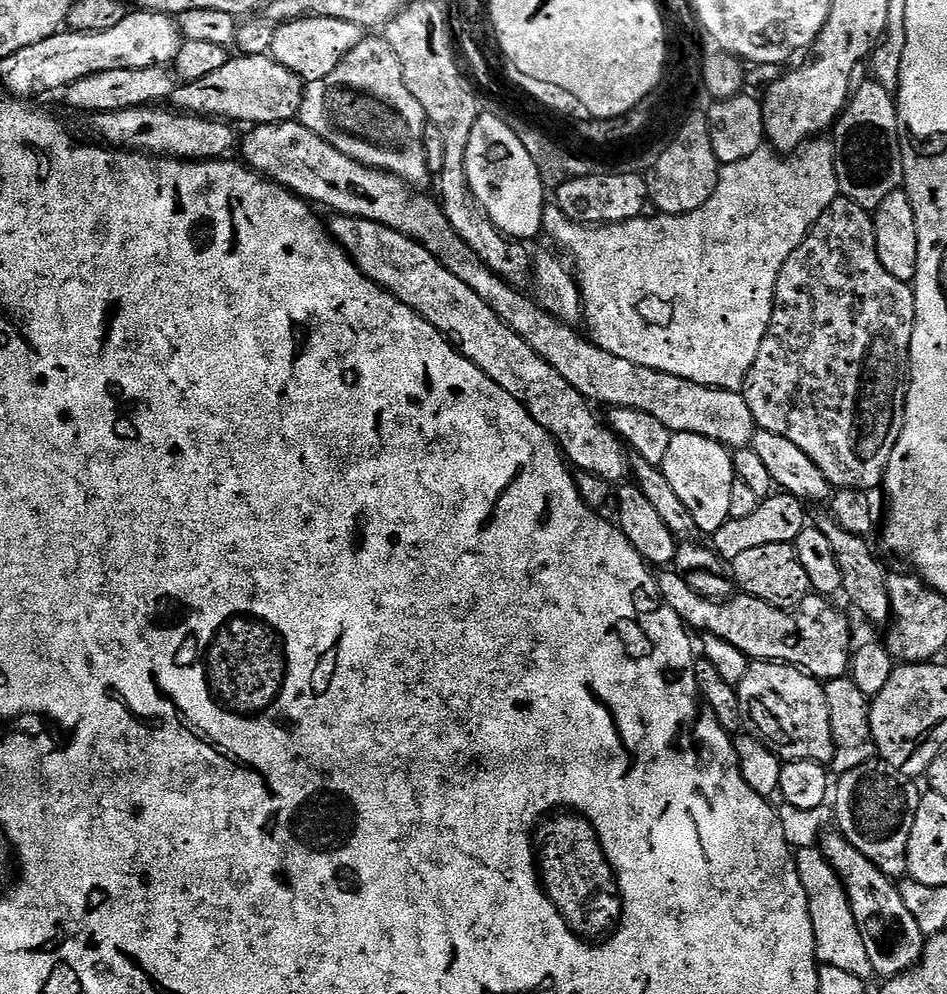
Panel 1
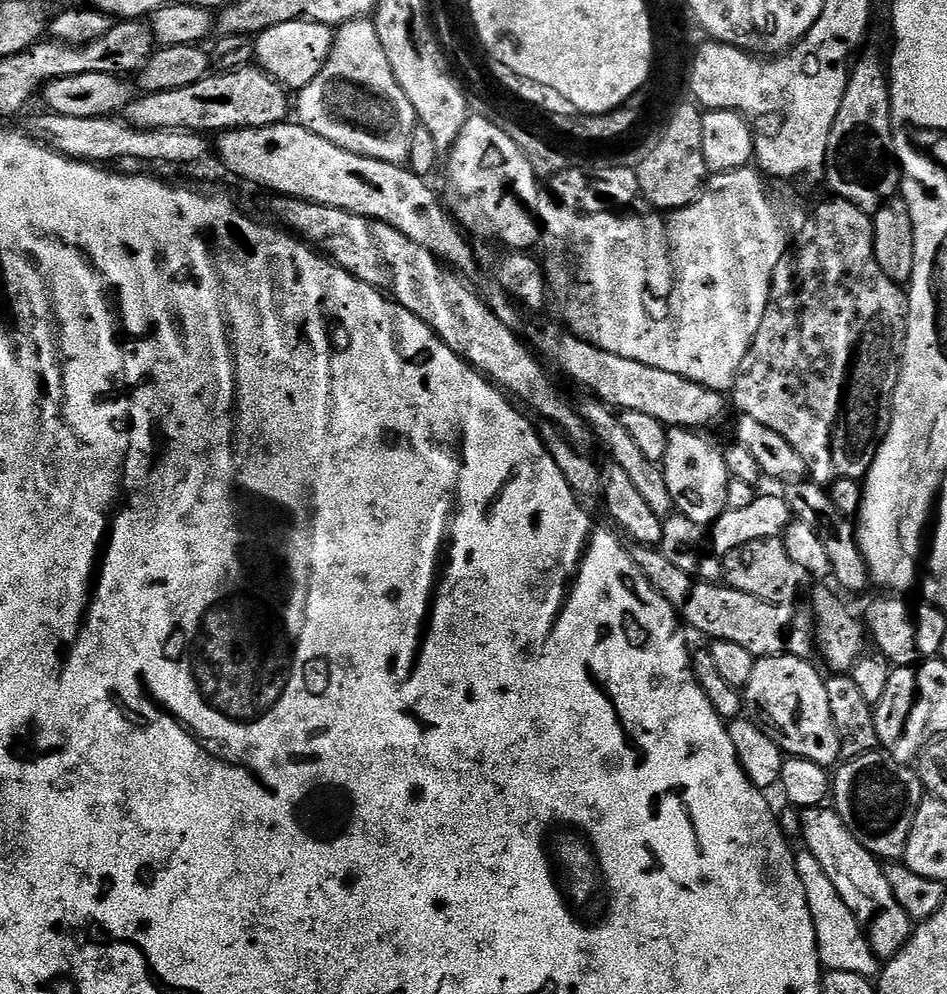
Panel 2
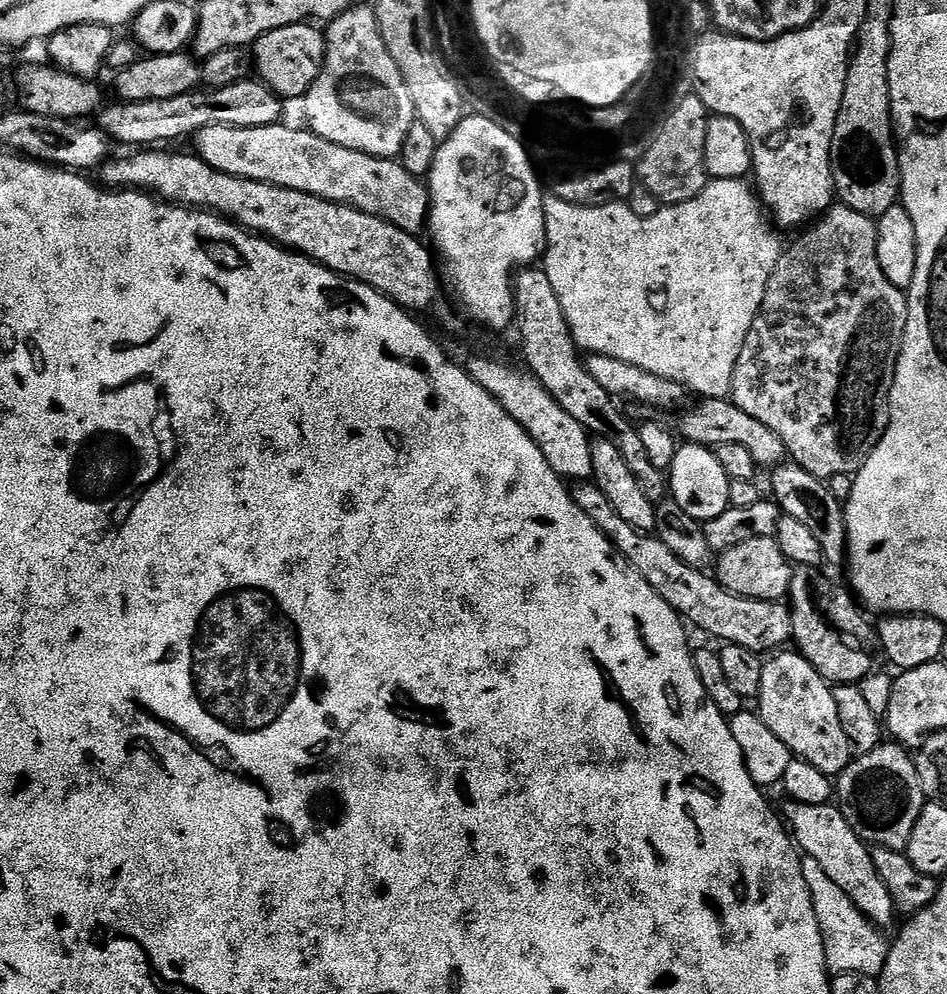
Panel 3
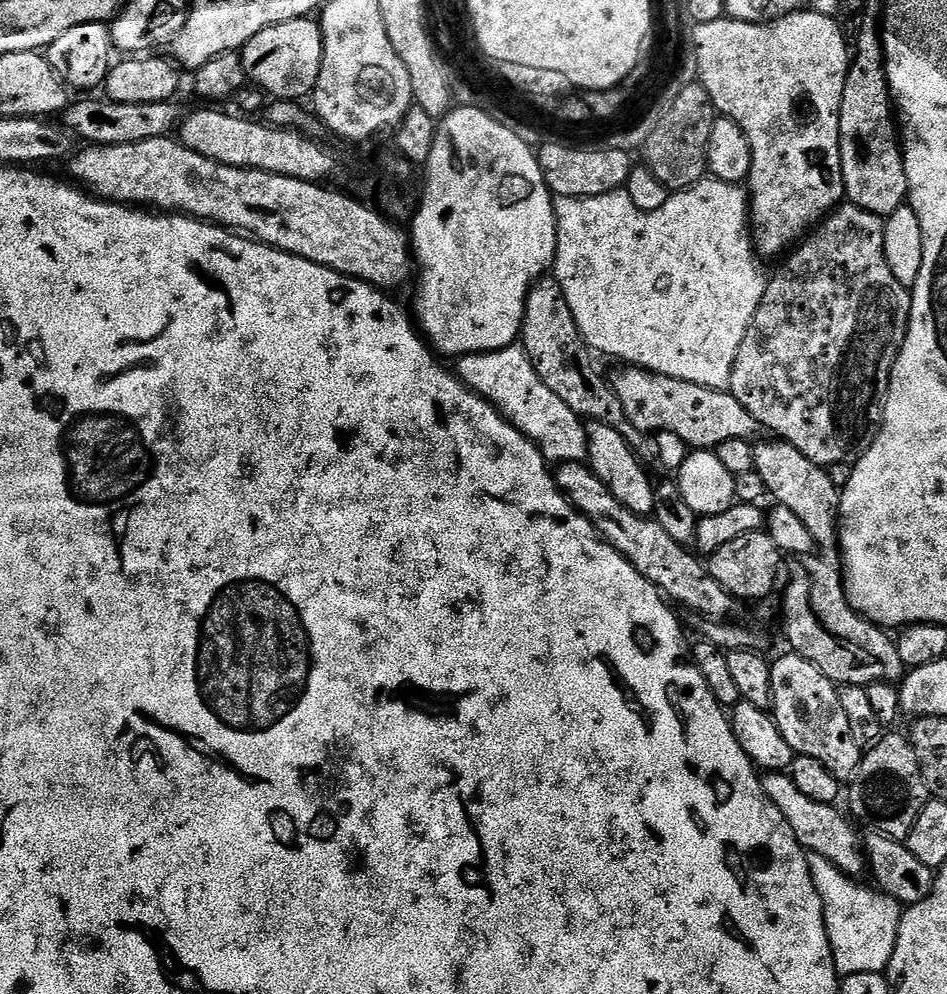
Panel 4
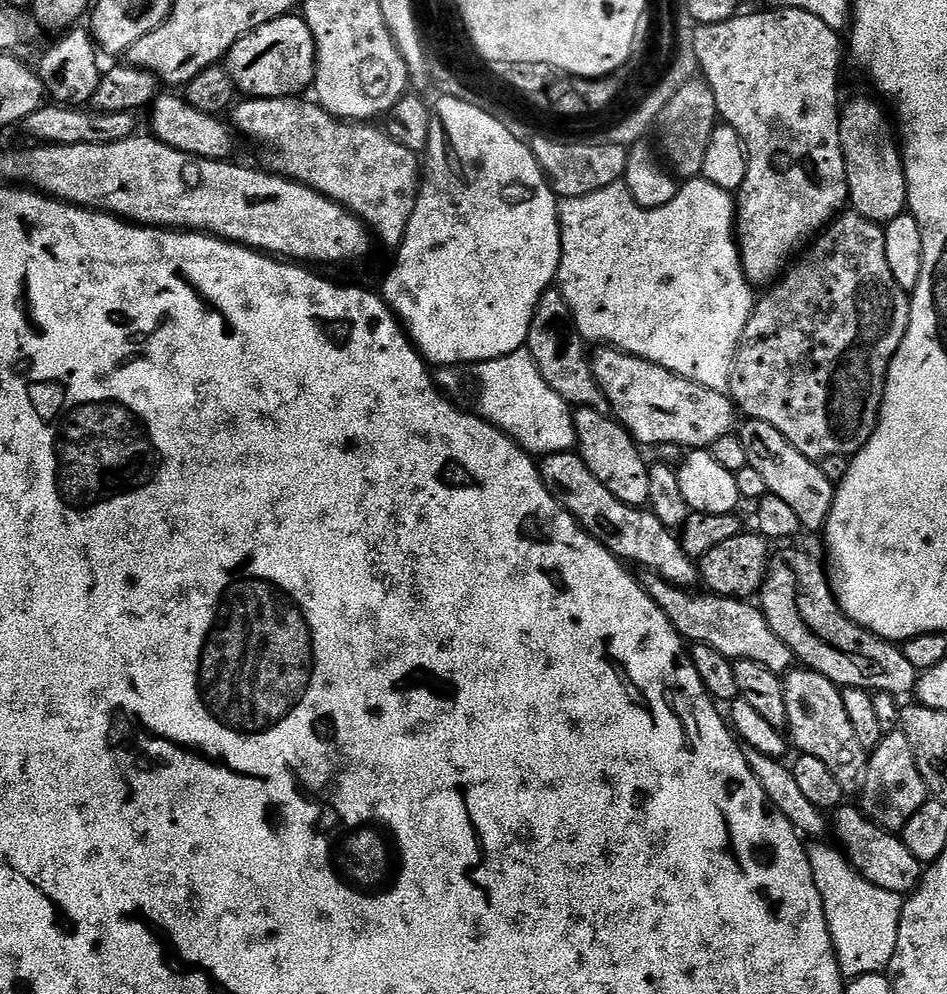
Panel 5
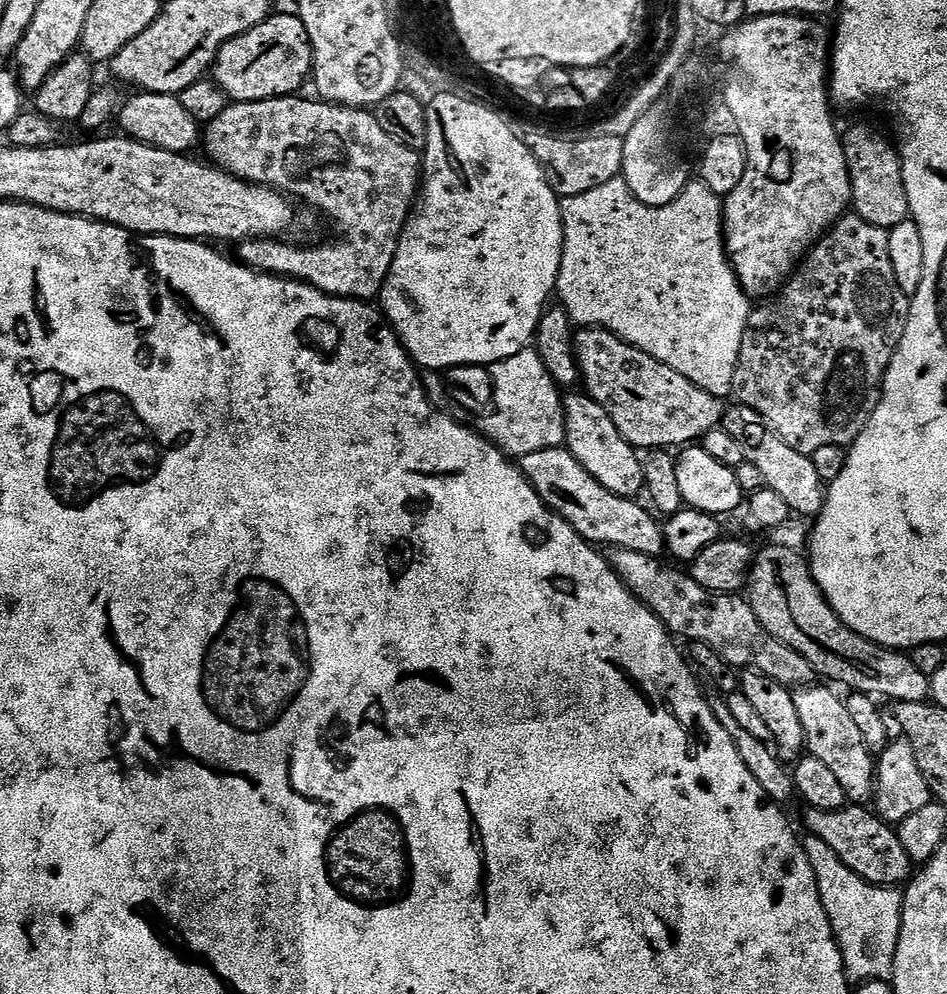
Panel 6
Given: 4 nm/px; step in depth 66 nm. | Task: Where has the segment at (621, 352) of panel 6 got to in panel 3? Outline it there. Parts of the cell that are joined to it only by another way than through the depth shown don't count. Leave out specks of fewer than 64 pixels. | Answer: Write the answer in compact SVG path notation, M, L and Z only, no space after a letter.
M701 399L700 404L696 404L684 417L680 420L679 435L683 437L689 444L702 444L705 448L715 450L723 444L733 444L734 446L746 446L746 450L750 450L750 454L756 459L757 465L775 466L785 463L786 451L782 438L778 438L778 434L774 434L774 430L762 426L762 422L758 422L754 418L750 418L750 414L746 414L746 410L742 410L738 405L733 404L731 399L722 400L705 400Z

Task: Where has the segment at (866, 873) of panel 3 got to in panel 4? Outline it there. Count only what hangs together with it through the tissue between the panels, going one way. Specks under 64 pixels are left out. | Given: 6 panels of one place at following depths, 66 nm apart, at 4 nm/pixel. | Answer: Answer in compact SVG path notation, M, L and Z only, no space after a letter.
M769 772L763 777L762 783L769 804L779 810L786 822L790 822L790 830L794 830L794 838L805 852L821 856L845 877L860 878L856 876L863 872L865 875L866 852L862 840L856 837L856 832L852 829L853 821L843 811L840 813L836 804L823 804L814 802L814 798L806 798L806 794L794 786L791 775L784 772Z

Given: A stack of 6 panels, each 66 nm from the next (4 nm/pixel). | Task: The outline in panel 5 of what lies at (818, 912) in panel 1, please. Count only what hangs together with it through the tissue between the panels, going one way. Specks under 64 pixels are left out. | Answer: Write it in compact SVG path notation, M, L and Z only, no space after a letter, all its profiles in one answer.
M812 842L807 845L808 861L814 870L814 882L822 898L840 973L845 978L875 972L887 973L892 966L894 950L898 946L898 926L904 900L890 890L882 890L866 882L856 873L843 851L820 843L824 842Z

